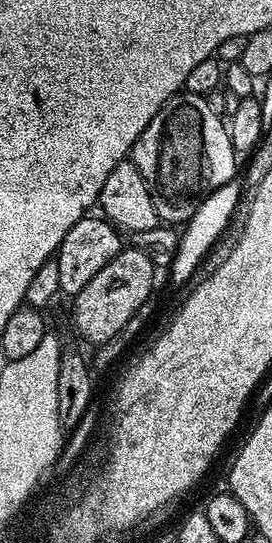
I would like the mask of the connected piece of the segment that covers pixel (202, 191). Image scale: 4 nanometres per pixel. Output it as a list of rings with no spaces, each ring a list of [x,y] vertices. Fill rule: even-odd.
[[[179,92],[173,94],[156,116],[144,128],[144,132],[136,140],[132,151],[132,161],[136,168],[140,168],[140,176],[150,189],[152,200],[156,204],[156,212],[159,219],[166,224],[185,224],[192,215],[200,208],[200,204],[214,189],[228,184],[236,178],[234,161],[236,155],[232,148],[230,131],[224,118],[208,108],[205,97],[201,94],[188,94]]]

